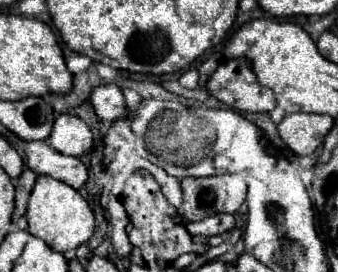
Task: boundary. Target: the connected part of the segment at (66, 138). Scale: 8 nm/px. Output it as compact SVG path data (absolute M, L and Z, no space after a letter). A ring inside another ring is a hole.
M64 112L56 118L52 134L48 136L48 144L62 154L82 156L92 146L92 132L78 116Z

